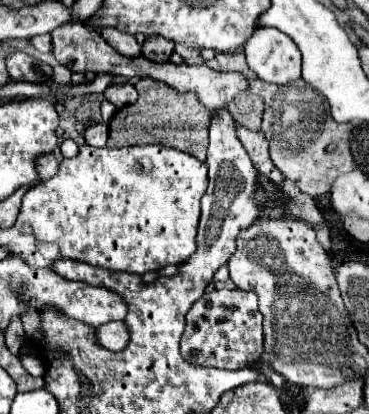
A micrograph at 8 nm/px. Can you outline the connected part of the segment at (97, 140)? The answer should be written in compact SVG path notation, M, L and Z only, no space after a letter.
M105 123L90 126L85 130L84 137L86 143L93 147L104 147L107 144L109 127Z

